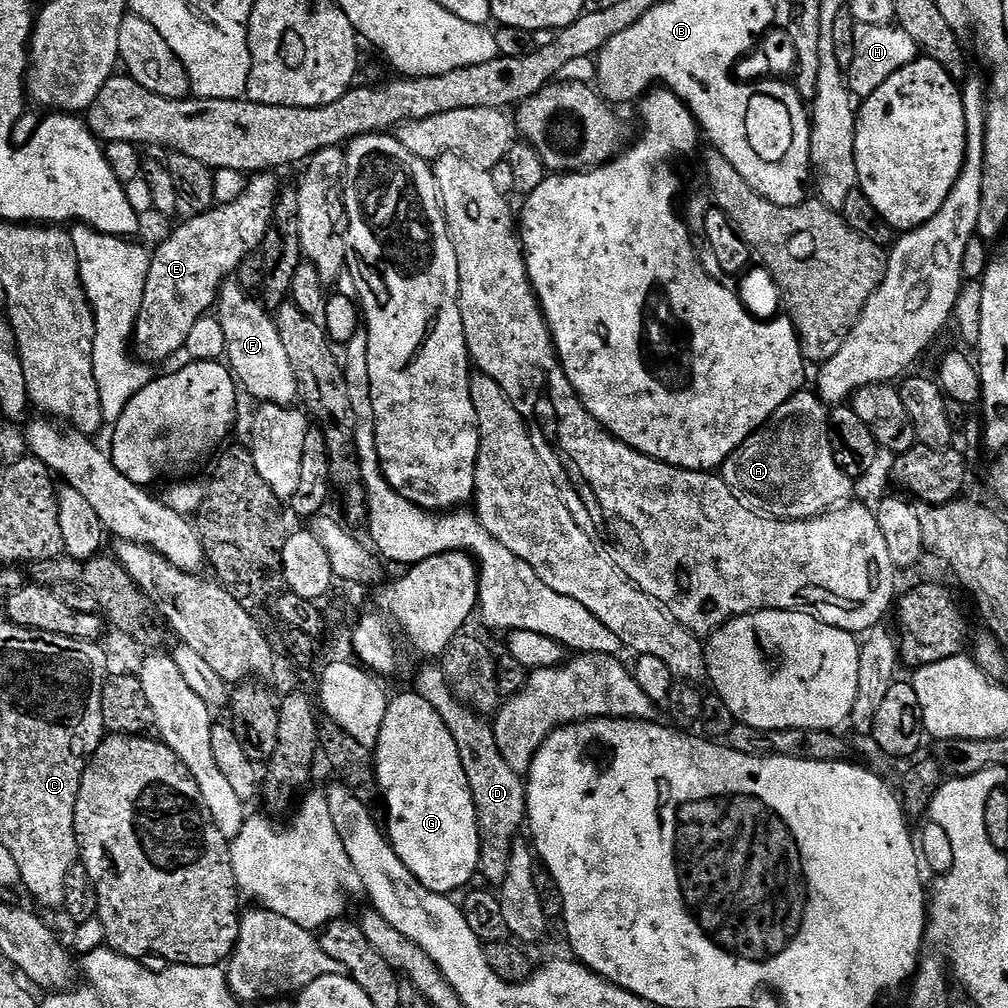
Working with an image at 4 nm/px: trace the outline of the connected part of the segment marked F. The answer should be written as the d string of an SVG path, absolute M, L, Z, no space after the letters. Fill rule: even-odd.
M235 282L225 283L220 289L219 308L222 334L226 334L226 363L239 387L243 391L245 388L256 402L291 405L297 399L294 370L290 370L290 358L286 358L282 338L278 338L276 321L269 309Z

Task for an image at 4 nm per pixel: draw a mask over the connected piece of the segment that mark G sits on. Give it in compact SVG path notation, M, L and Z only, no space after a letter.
M415 690L401 696L393 695L388 701L386 718L382 722L380 737L374 749L376 780L380 784L382 801L388 807L386 835L388 842L402 858L406 870L431 892L456 894L459 888L467 889L472 879L477 879L480 867L480 835L478 818L474 810L474 798L470 794L470 782L466 782L466 770L462 770L462 758L446 722L438 718L438 710L426 702Z

